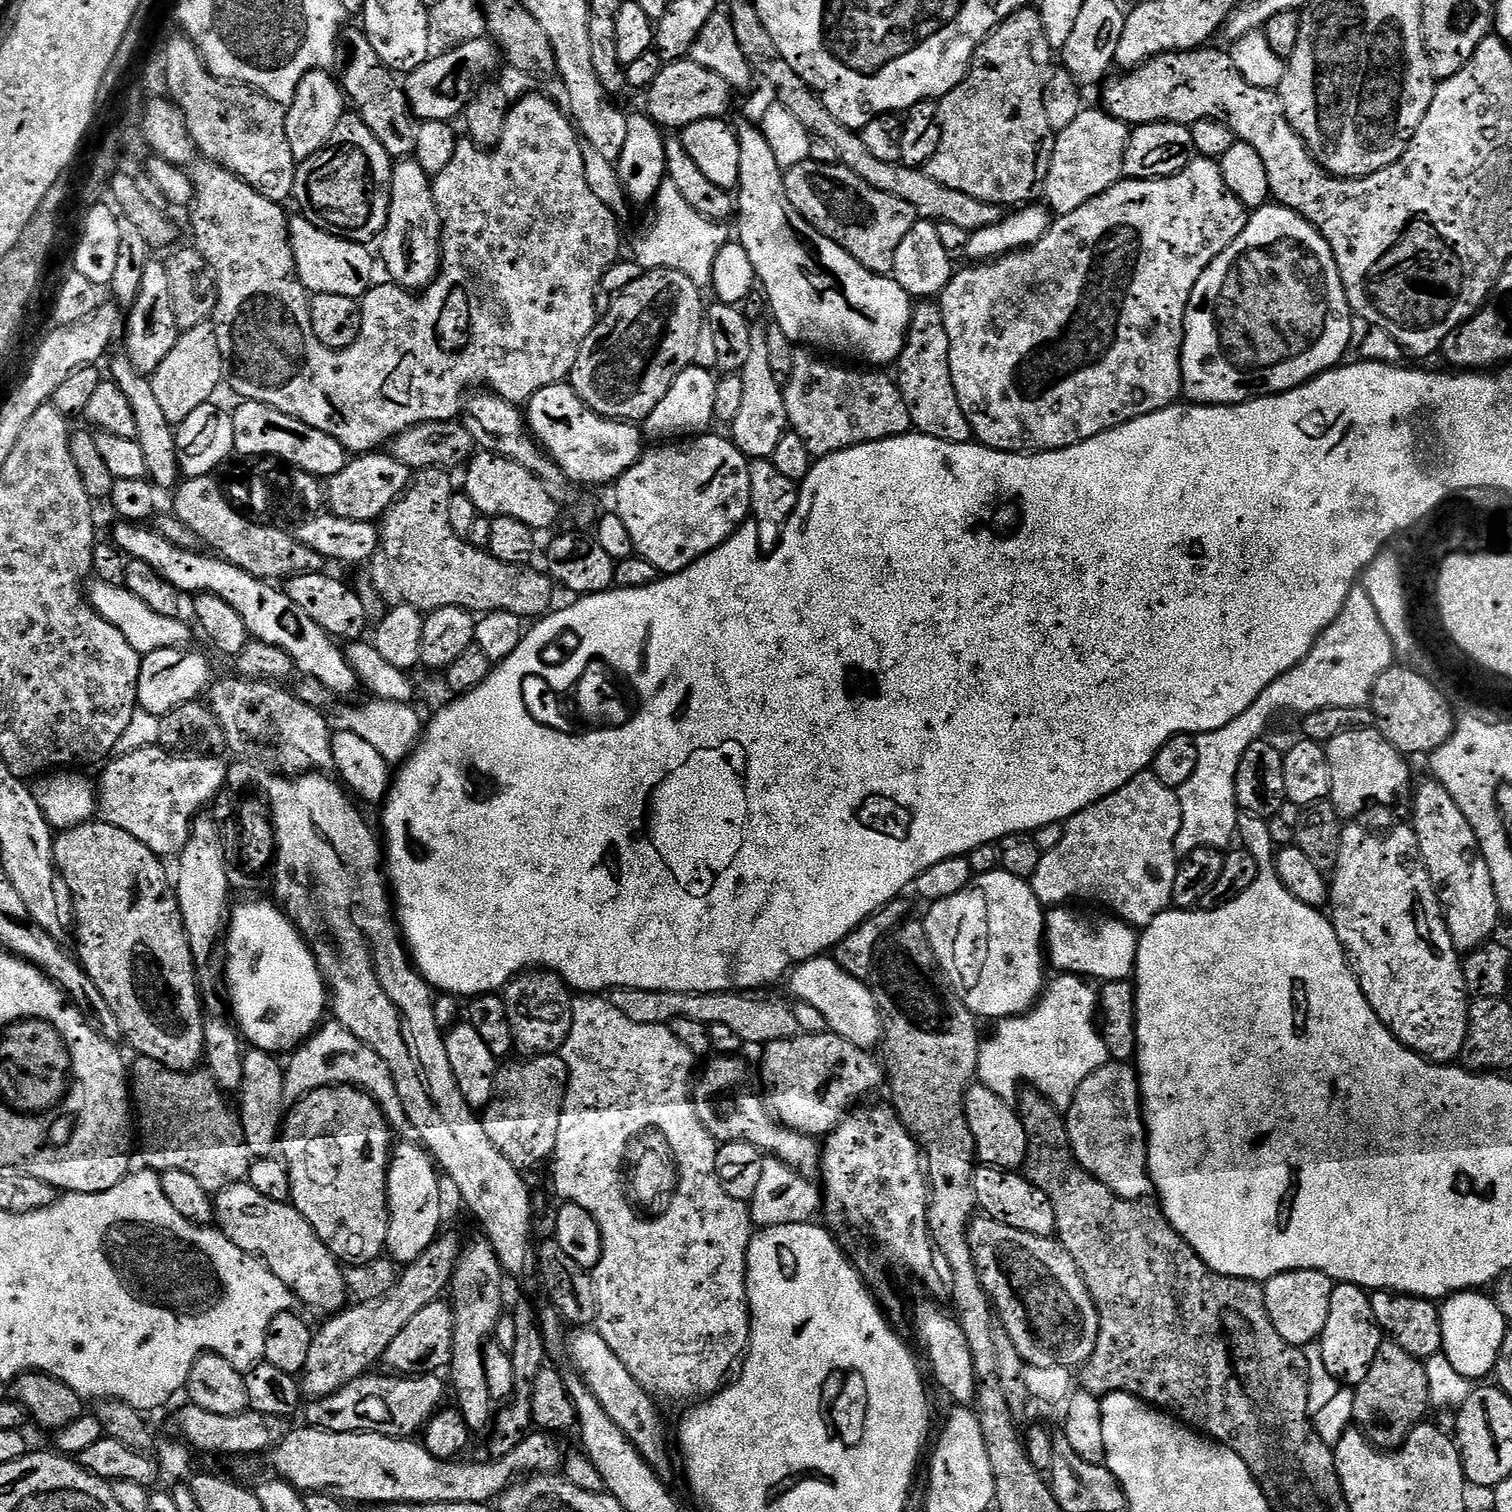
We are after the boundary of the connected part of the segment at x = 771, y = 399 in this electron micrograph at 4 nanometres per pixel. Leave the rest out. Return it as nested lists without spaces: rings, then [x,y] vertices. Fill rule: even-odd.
[[[753,331],[750,358],[739,372],[742,378],[742,407],[738,409],[738,418],[734,418],[730,425],[732,443],[749,461],[769,459],[774,450],[778,450],[778,442],[782,442],[785,432],[789,431],[782,380],[774,374],[770,366],[770,346],[767,345],[767,338],[767,331]]]

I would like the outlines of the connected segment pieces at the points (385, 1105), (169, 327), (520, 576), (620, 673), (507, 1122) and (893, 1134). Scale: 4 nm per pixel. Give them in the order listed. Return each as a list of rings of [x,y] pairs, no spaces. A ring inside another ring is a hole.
[[[334,1022],[325,1023],[318,1028],[299,1048],[293,1051],[287,1061],[283,1082],[283,1100],[285,1107],[299,1103],[306,1092],[324,1087],[337,1087],[349,1084],[370,1093],[376,1104],[382,1109],[393,1133],[405,1143],[417,1143],[419,1136],[406,1114],[397,1084],[390,1074],[389,1064],[370,1046],[366,1046],[354,1034],[339,1028]],[[329,1023],[329,1024],[328,1024]],[[328,1024],[328,1025],[327,1025]]]
[[[148,260],[142,270],[142,284],[136,300],[126,312],[126,323],[122,328],[124,348],[129,362],[145,374],[151,374],[162,366],[166,354],[174,350],[181,331],[178,322],[174,322],[174,306],[170,302],[170,282],[166,279],[166,263],[161,260]]]
[[[443,468],[419,469],[408,489],[379,521],[380,545],[370,561],[370,579],[381,601],[392,606],[409,604],[425,614],[442,610],[442,606],[458,606],[473,614],[509,612],[525,618],[543,617],[553,607],[554,581],[551,575],[544,570],[539,572],[536,566],[498,562],[491,552],[476,548],[465,537],[459,536],[454,526],[450,526],[450,502],[454,489],[448,476],[451,475]]]
[[[596,652],[596,656],[588,656],[588,664],[584,664],[584,668],[580,668],[580,672],[568,672],[568,676],[560,676],[560,680],[548,680],[548,678],[544,678],[546,682],[548,682],[548,688],[546,688],[546,698],[544,696],[540,696],[540,698],[530,698],[530,704],[526,704],[526,700],[522,698],[522,692],[520,692],[520,704],[524,704],[524,712],[528,712],[528,720],[532,720],[532,724],[536,724],[536,728],[544,728],[544,732],[556,732],[556,736],[568,736],[568,740],[588,740],[589,736],[586,736],[586,722],[584,722],[584,714],[578,714],[580,712],[580,706],[582,706],[582,682],[584,682],[584,676],[586,676],[586,672],[592,668],[592,664],[600,664],[606,672],[608,672],[608,676],[610,676],[610,682],[612,682],[612,686],[614,686],[614,690],[618,692],[618,698],[620,698],[620,702],[622,702],[622,706],[624,706],[624,720],[620,720],[620,722],[616,722],[616,724],[612,724],[612,726],[606,726],[606,730],[608,730],[608,734],[611,732],[624,732],[624,728],[632,728],[632,724],[636,724],[636,720],[640,720],[640,716],[644,716],[644,708],[648,708],[648,696],[644,696],[644,692],[640,692],[640,688],[636,688],[636,680],[632,680],[632,676],[628,676],[628,672],[624,672],[624,668],[616,668],[616,664],[612,664],[612,660],[608,660],[608,656],[600,656],[600,652]]]
[[[559,1054],[550,1056],[534,1056],[525,1059],[524,1064],[512,1064],[509,1068],[501,1067],[496,1077],[496,1095],[483,1109],[482,1119],[484,1129],[490,1137],[490,1142],[498,1146],[514,1167],[521,1170],[536,1168],[540,1163],[547,1161],[558,1142],[558,1122],[562,1122],[562,1106],[568,1089],[568,1067]]]
[[[895,1107],[860,1108],[844,1117],[842,1123],[831,1132],[822,1144],[822,1216],[827,1227],[845,1245],[861,1240],[854,1252],[854,1263],[860,1269],[860,1275],[870,1285],[871,1291],[878,1297],[879,1303],[889,1313],[900,1308],[900,1300],[892,1289],[886,1273],[880,1269],[880,1260],[872,1256],[871,1240],[877,1240],[884,1251],[884,1260],[896,1268],[905,1268],[916,1276],[928,1280],[938,1268],[938,1253],[932,1242],[928,1229],[928,1206],[930,1193],[928,1191],[928,1173],[922,1159],[920,1145],[908,1132],[908,1127],[900,1121]]]

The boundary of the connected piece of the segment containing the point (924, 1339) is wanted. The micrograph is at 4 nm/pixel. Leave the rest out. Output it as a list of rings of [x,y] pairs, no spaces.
[[[924,1300],[917,1304],[912,1316],[916,1336],[922,1347],[926,1348],[932,1362],[932,1372],[940,1383],[940,1388],[956,1406],[972,1406],[976,1402],[976,1375],[974,1374],[974,1358],[970,1354],[970,1346],[966,1342],[966,1334],[962,1334],[962,1326],[955,1315],[943,1312],[938,1305]]]

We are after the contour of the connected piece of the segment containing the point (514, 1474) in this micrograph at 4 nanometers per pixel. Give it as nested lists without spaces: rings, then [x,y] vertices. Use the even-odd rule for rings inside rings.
[[[293,1427],[281,1444],[271,1450],[275,1475],[295,1486],[301,1494],[328,1492],[353,1505],[488,1504],[499,1498],[515,1481],[529,1474],[555,1473],[562,1464],[557,1437],[552,1434],[543,1436],[540,1430],[518,1442],[510,1454],[485,1459],[485,1464],[456,1464],[460,1462],[455,1459],[434,1458],[423,1443],[412,1438],[303,1427]]]

